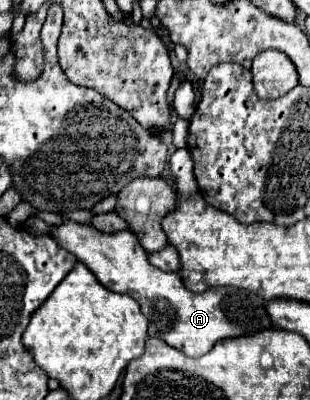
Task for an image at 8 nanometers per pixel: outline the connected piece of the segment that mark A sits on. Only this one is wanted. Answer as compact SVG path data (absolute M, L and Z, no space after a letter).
M66 219L62 225L54 227L50 235L62 249L70 251L80 263L84 263L104 287L114 293L130 295L140 303L142 313L148 319L150 337L166 341L188 357L202 357L214 347L214 343L222 339L250 335L254 331L272 327L262 297L232 287L216 287L204 293L188 291L178 273L166 273L150 265L148 253L144 251L136 235L130 233L130 229L104 233L92 229L92 225L82 225Z

